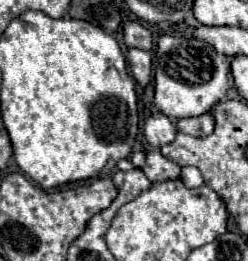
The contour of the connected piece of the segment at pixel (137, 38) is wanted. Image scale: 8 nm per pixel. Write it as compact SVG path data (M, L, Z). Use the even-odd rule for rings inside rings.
M128 21L124 25L124 43L128 47L138 47L138 49L152 49L152 33L140 23L140 21Z

